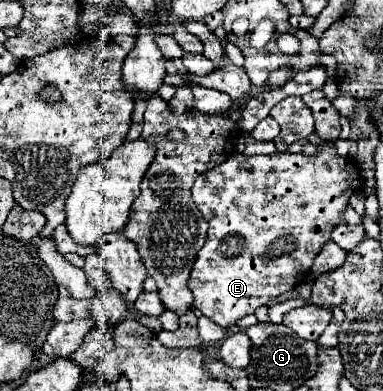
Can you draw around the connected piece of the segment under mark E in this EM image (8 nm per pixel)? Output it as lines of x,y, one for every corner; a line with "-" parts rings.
320,88
304,94
302,100
314,114
315,133
330,143
320,146
320,154
302,156
274,152
268,156
246,156
236,152
222,164
200,174
192,186
194,204
208,220
210,228
206,244
198,252
198,258
192,266
188,288
194,294
194,308
224,328
234,326
238,318
254,314
258,306
282,296
304,280
316,254
330,240
332,228
340,222
340,214
348,206
348,198
362,186
354,160
338,156
332,145
340,134
340,114
336,108
324,98

